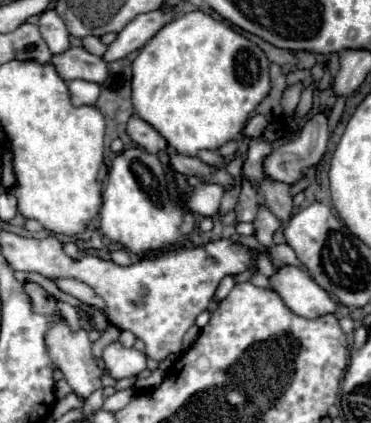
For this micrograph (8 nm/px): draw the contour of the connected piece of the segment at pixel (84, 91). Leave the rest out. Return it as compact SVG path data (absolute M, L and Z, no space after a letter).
M71 80L69 82L69 94L71 94L71 102L75 106L95 104L99 98L99 92L101 92L99 84L89 84L87 80Z

